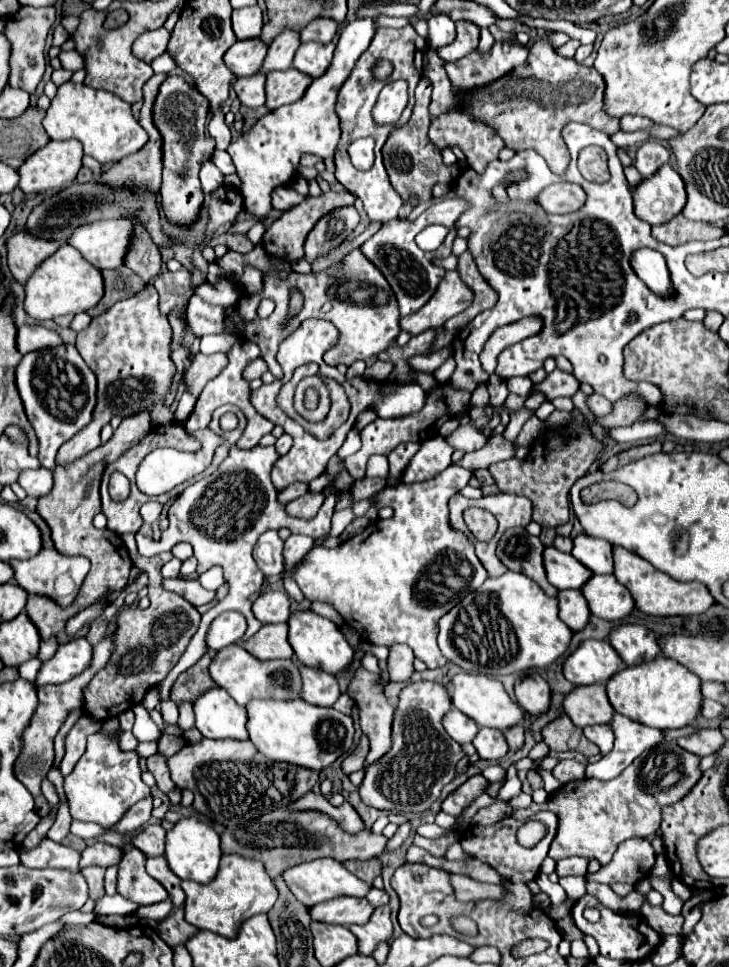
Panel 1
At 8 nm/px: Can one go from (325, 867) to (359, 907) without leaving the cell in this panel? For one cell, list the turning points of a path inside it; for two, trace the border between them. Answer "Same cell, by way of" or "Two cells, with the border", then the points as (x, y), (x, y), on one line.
Two cells, with the border (309, 909), (311, 907), (314, 907), (316, 904), (326, 902), (326, 900), (333, 900), (334, 898), (339, 898), (342, 896), (356, 898), (366, 897)

